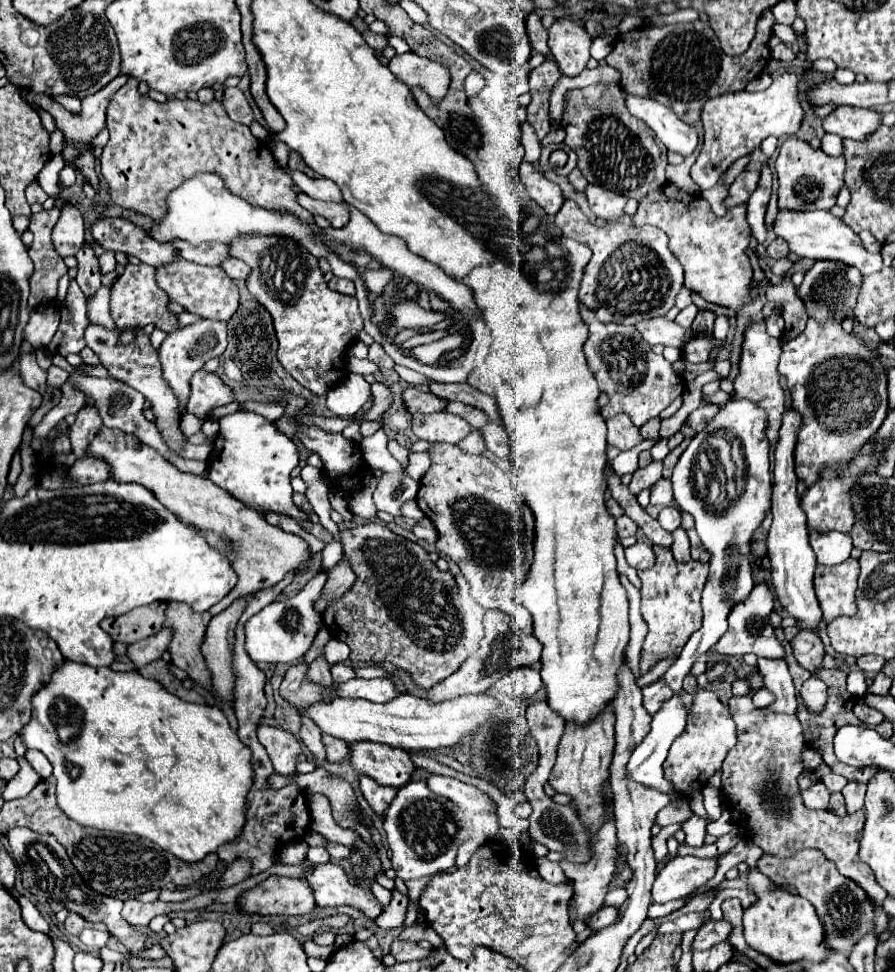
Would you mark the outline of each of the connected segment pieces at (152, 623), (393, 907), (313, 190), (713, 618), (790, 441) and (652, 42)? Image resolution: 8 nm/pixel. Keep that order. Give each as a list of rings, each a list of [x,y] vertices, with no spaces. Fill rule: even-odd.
[[[151,603],[145,607],[131,609],[119,617],[107,617],[101,627],[115,639],[123,643],[141,641],[163,627],[167,603]]]
[[[393,889],[393,899],[387,907],[387,911],[375,919],[375,923],[383,929],[395,929],[395,927],[403,927],[405,921],[405,913],[407,913],[407,897],[403,897],[397,889]]]
[[[293,169],[289,171],[289,177],[293,179],[293,183],[297,185],[299,191],[303,191],[305,195],[309,195],[313,199],[319,199],[319,201],[337,201],[337,203],[343,201],[339,187],[331,179],[323,179],[323,177],[311,179],[305,173],[293,171]]]
[[[731,399],[715,415],[715,419],[711,421],[709,429],[699,433],[699,435],[695,435],[691,439],[689,447],[683,451],[683,455],[679,457],[679,461],[677,461],[677,465],[673,469],[673,475],[671,475],[673,497],[675,497],[677,505],[683,511],[693,515],[699,539],[705,545],[705,549],[711,553],[709,577],[707,577],[707,583],[705,583],[705,589],[703,589],[703,597],[701,597],[703,625],[701,625],[699,631],[695,631],[691,635],[691,639],[683,647],[681,655],[661,675],[661,681],[669,689],[673,689],[675,693],[681,691],[681,683],[683,683],[685,675],[689,673],[691,665],[695,663],[695,659],[701,657],[711,645],[715,645],[719,641],[719,637],[723,637],[723,633],[727,631],[727,617],[729,617],[731,609],[737,603],[745,601],[749,597],[751,589],[753,589],[751,569],[743,569],[743,563],[749,565],[749,541],[751,541],[753,533],[759,529],[759,525],[763,523],[765,515],[771,509],[769,441],[765,437],[765,427],[767,427],[767,413],[763,413],[763,409],[759,409],[751,401],[735,401],[735,399]],[[711,429],[727,429],[727,433],[737,437],[741,441],[743,459],[745,459],[745,477],[733,477],[731,493],[727,493],[727,509],[721,509],[721,513],[717,513],[719,509],[705,507],[703,493],[697,493],[697,483],[695,483],[695,457],[699,453],[699,445],[701,445],[703,437],[707,433],[711,433]]]
[[[787,409],[783,413],[783,425],[779,431],[779,441],[775,447],[775,483],[773,483],[773,525],[767,535],[767,553],[771,561],[771,587],[783,611],[797,621],[797,629],[807,629],[819,633],[817,627],[823,619],[821,607],[817,603],[813,591],[813,571],[817,565],[815,553],[807,541],[807,517],[799,505],[797,495],[797,475],[795,475],[795,459],[793,451],[797,445],[797,433],[803,427],[803,417],[799,417],[795,409]]]
[[[771,11],[763,13],[763,17],[759,17],[757,33],[755,33],[755,39],[751,41],[751,47],[739,57],[725,55],[719,47],[719,39],[713,33],[713,29],[699,19],[693,23],[635,29],[631,33],[623,35],[615,43],[613,51],[607,55],[605,61],[621,73],[623,85],[629,87],[627,93],[651,97],[651,99],[663,103],[665,107],[673,109],[681,121],[689,123],[699,133],[697,151],[691,157],[687,157],[683,165],[667,167],[667,185],[673,185],[679,191],[699,193],[699,187],[689,179],[689,169],[691,169],[693,161],[699,157],[699,149],[703,143],[701,109],[709,97],[717,97],[717,95],[723,95],[729,91],[741,91],[741,89],[745,89],[745,85],[751,79],[755,79],[763,73],[767,61],[771,61],[769,41],[775,35],[773,33],[775,23],[777,21]]]

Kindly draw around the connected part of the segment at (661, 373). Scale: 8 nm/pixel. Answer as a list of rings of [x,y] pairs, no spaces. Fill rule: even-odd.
[[[583,303],[579,305],[579,313],[589,327],[589,339],[585,343],[587,365],[595,375],[599,389],[609,395],[609,403],[601,407],[601,415],[611,417],[617,411],[625,411],[637,427],[643,427],[683,393],[683,379],[675,375],[671,363],[663,355],[655,355],[631,325],[599,323],[591,309],[587,309]],[[621,363],[625,367],[625,387],[613,379],[613,369],[621,369]]]

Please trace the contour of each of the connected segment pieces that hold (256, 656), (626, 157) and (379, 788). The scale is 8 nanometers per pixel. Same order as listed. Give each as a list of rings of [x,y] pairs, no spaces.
[[[315,573],[315,577],[309,579],[309,583],[297,595],[267,605],[247,621],[245,649],[255,663],[293,663],[307,653],[309,645],[323,625],[323,617],[315,609],[315,603],[321,597],[325,581],[327,573]]]
[[[597,85],[593,93],[589,89],[567,91],[567,109],[559,125],[565,129],[563,143],[577,153],[577,169],[591,185],[637,201],[665,185],[667,149],[655,141],[643,121],[627,111],[619,87]]]
[[[359,775],[359,787],[363,791],[363,797],[369,801],[371,809],[375,813],[385,813],[387,805],[391,805],[397,789],[395,787],[387,787],[387,785],[379,785],[377,781],[373,781],[367,775]]]

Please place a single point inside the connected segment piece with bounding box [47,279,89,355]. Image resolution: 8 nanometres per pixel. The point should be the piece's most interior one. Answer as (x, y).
(70, 338)

